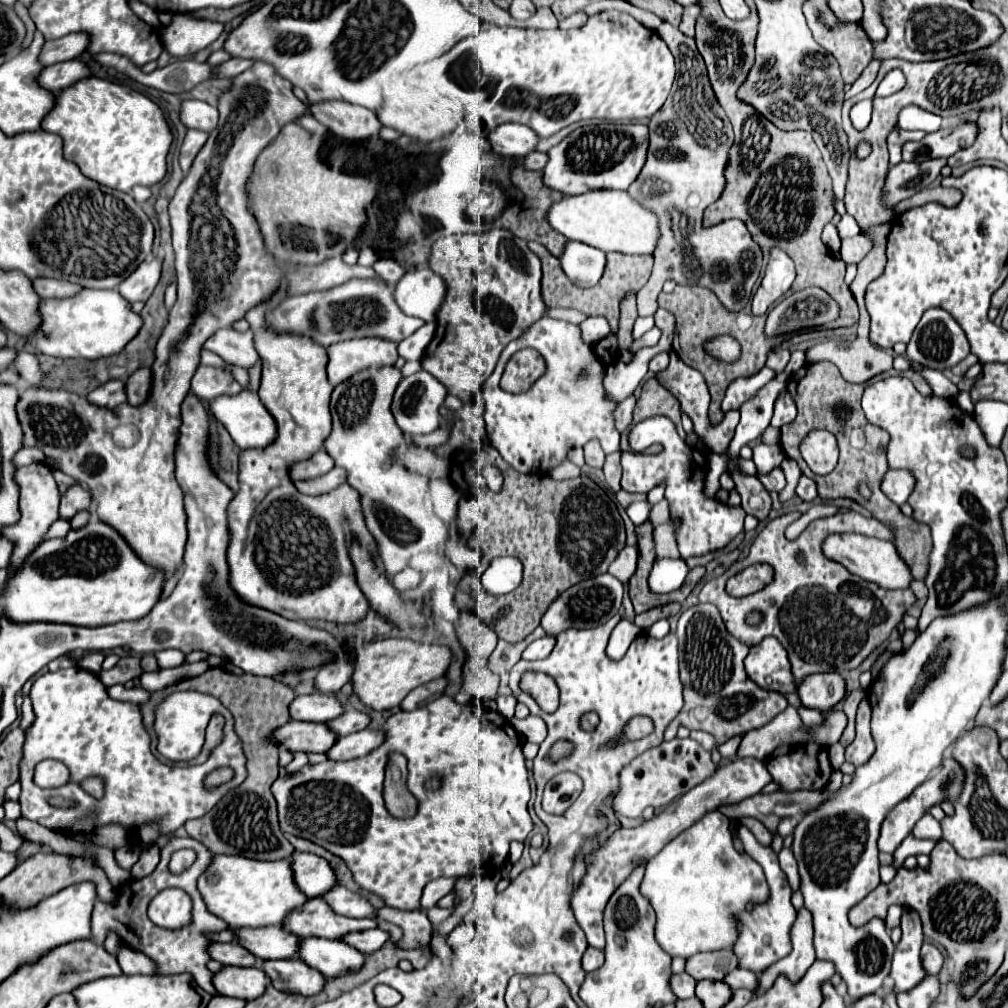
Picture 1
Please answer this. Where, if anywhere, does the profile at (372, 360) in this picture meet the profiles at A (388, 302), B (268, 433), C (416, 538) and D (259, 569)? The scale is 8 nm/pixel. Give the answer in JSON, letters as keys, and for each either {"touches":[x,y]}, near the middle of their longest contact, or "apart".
{"A":{"touches":[364,337]},"B":"apart","C":{"touches":[363,370]},"D":{"touches":[326,367]}}

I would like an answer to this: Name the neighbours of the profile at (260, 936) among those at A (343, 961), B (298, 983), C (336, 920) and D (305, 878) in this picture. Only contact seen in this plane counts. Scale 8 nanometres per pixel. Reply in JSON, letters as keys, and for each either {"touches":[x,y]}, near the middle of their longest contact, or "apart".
{"A":{"touches":[298,947]},"B":{"touches":[278,959]},"C":{"touches":[291,932]},"D":"apart"}

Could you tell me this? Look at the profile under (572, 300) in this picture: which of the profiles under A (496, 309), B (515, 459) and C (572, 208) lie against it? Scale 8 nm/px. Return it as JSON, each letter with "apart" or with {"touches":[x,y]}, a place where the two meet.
{"A":{"touches":[541,273]},"B":{"touches":[598,355]},"C":{"touches":[629,254]}}

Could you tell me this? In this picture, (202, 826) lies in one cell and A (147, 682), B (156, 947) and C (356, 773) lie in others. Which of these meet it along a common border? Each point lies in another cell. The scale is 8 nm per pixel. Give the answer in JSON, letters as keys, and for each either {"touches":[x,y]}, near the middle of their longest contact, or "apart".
{"A":{"touches":[187,678]},"B":{"touches":[202,843]},"C":{"touches":[277,807]}}

